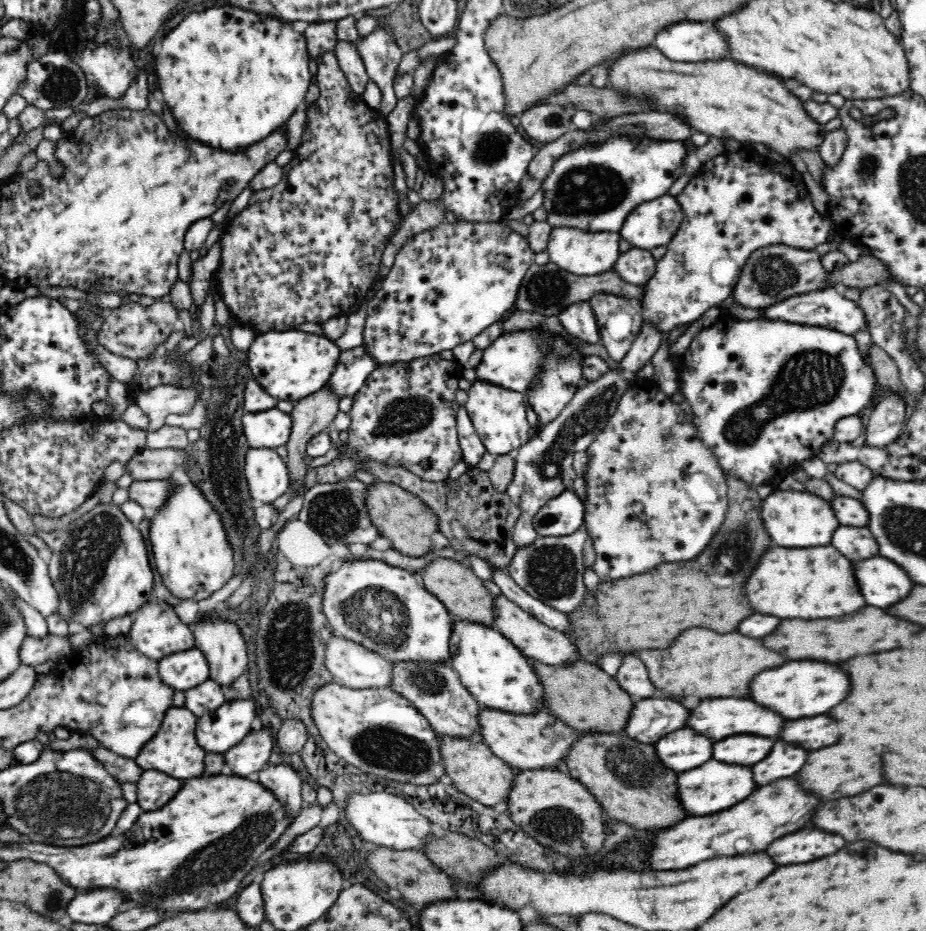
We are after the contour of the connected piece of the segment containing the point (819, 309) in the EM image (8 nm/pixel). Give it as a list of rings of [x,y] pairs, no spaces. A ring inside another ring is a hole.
[[[832,286],[826,290],[812,290],[806,294],[790,296],[778,304],[762,308],[761,318],[770,320],[791,321],[794,324],[816,325],[830,328],[847,335],[854,335],[867,328],[866,315],[856,301],[841,296]]]

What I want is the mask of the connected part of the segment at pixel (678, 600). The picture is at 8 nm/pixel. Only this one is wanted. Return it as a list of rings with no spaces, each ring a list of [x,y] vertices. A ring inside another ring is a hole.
[[[735,474],[726,476],[726,518],[709,546],[694,560],[662,563],[656,566],[656,572],[648,572],[644,576],[634,575],[628,580],[602,582],[598,584],[595,595],[586,592],[584,602],[566,614],[570,619],[570,632],[564,634],[576,645],[582,660],[594,663],[604,652],[612,652],[612,646],[626,652],[634,652],[638,648],[668,648],[684,630],[692,626],[712,628],[716,632],[734,632],[744,618],[754,614],[748,598],[744,596],[744,584],[754,572],[762,554],[772,546],[772,540],[766,534],[760,518],[762,499],[757,490]],[[746,544],[750,548],[748,552],[736,550],[738,546],[744,548]],[[708,586],[716,596],[728,598],[728,602],[714,602],[708,598]]]

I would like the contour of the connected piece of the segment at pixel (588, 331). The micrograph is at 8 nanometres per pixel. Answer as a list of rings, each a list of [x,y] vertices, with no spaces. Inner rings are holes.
[[[580,301],[570,304],[559,314],[560,322],[566,332],[588,342],[588,344],[598,344],[601,334],[597,318],[589,301]]]

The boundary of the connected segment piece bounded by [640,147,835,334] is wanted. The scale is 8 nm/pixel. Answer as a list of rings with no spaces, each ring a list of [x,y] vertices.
[[[751,147],[726,151],[707,160],[676,198],[684,212],[683,224],[675,238],[666,244],[665,256],[658,260],[654,276],[645,284],[640,304],[643,321],[652,323],[662,334],[674,330],[675,326],[690,325],[710,307],[721,309],[720,304],[732,296],[750,254],[758,248],[785,244],[814,251],[818,244],[827,242],[830,232],[835,231],[830,216],[820,215],[814,208],[804,179],[794,166],[788,161],[776,162]]]

